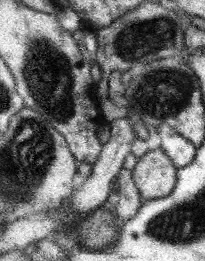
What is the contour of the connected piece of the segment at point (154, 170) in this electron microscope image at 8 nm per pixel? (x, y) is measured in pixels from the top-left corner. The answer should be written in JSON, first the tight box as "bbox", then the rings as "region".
{"bbox":[131,148,175,200],"region":[[[161,148],[147,150],[138,157],[131,172],[143,200],[165,198],[174,189],[175,166]]]}

